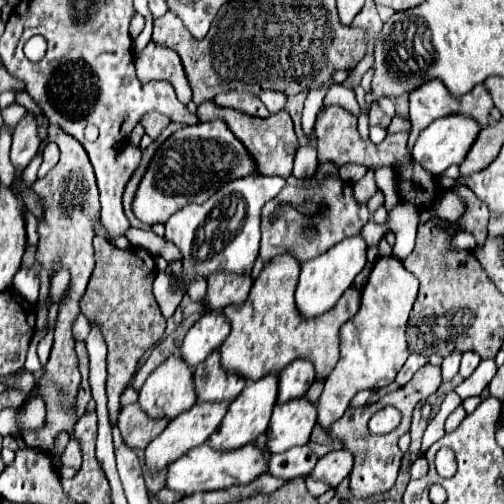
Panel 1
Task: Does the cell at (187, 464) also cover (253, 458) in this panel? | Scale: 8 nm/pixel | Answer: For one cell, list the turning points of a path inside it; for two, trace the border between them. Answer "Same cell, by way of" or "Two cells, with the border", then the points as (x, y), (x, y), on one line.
Same cell, by way of (220, 464)

